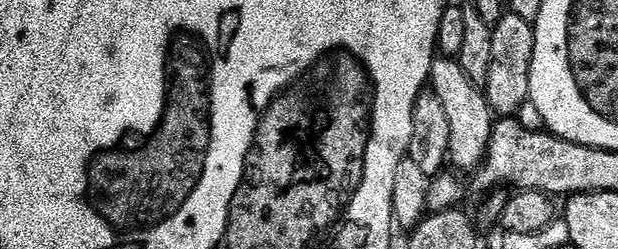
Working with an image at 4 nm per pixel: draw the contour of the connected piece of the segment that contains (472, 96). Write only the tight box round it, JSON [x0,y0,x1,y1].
[429,57,495,172]

